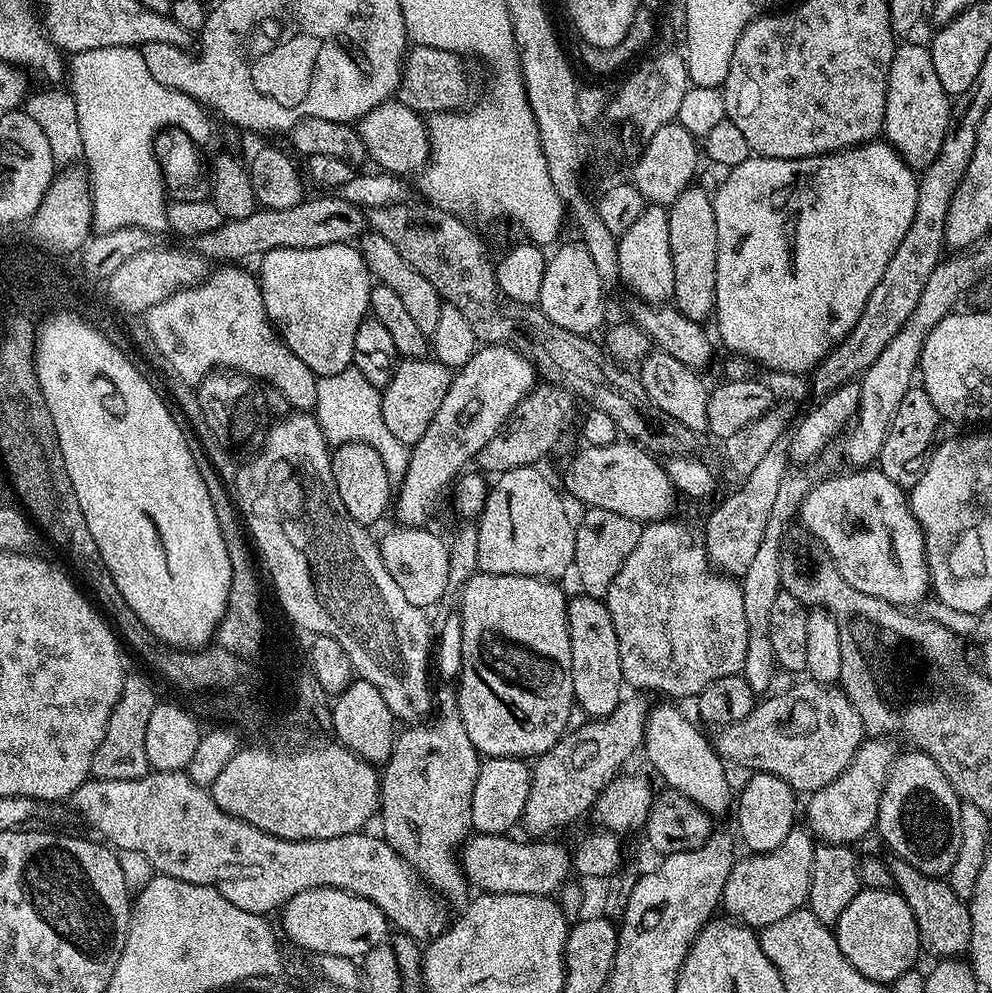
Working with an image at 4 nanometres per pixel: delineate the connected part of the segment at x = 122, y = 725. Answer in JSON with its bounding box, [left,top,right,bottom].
[92,675,157,782]

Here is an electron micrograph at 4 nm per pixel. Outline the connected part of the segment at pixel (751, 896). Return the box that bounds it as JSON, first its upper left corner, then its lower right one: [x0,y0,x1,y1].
[723,826,816,930]

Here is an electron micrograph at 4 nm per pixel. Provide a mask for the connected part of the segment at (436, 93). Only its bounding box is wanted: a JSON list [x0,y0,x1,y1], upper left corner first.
[398,43,472,114]

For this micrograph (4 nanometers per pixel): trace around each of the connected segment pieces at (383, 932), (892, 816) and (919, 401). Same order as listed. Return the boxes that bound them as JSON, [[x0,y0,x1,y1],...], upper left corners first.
[[279,888,390,958],[876,750,961,877],[878,386,942,490]]

